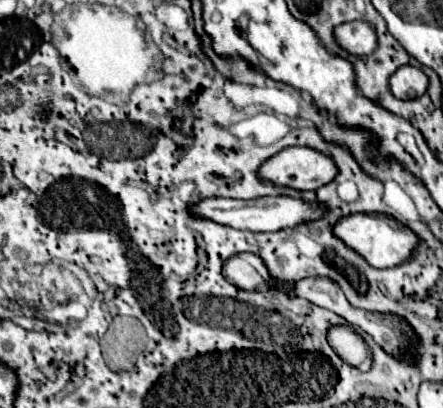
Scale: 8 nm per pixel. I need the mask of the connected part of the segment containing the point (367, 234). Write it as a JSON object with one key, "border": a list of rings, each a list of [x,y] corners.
{"border":[[[352,214],[348,218],[342,218],[334,226],[334,234],[344,240],[346,246],[362,254],[374,268],[392,268],[404,264],[406,260],[410,260],[410,256],[418,250],[420,244],[420,238],[414,230],[400,224],[388,214]]]}

